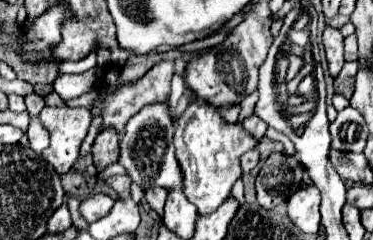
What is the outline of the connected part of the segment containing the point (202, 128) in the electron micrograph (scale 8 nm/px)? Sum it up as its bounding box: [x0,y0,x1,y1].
[175,103,257,215]

